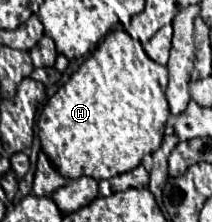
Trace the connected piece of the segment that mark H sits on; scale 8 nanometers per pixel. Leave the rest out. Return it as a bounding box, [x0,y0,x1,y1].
[37,29,169,181]

